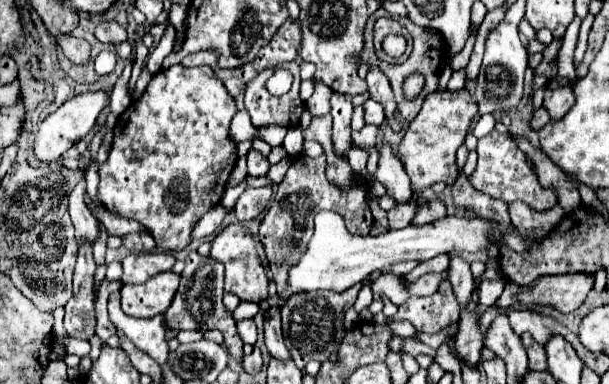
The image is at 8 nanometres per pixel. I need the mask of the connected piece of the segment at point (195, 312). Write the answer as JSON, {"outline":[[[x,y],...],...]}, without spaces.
{"outline":[[[190,251],[186,257],[186,267],[180,273],[180,287],[172,299],[172,305],[166,309],[166,325],[176,327],[178,331],[182,329],[192,329],[192,331],[208,331],[208,329],[218,329],[224,333],[224,343],[234,359],[242,359],[242,339],[236,331],[236,321],[232,313],[224,307],[222,303],[224,295],[224,267],[220,261],[214,261],[212,257],[202,257],[196,251]]]}

